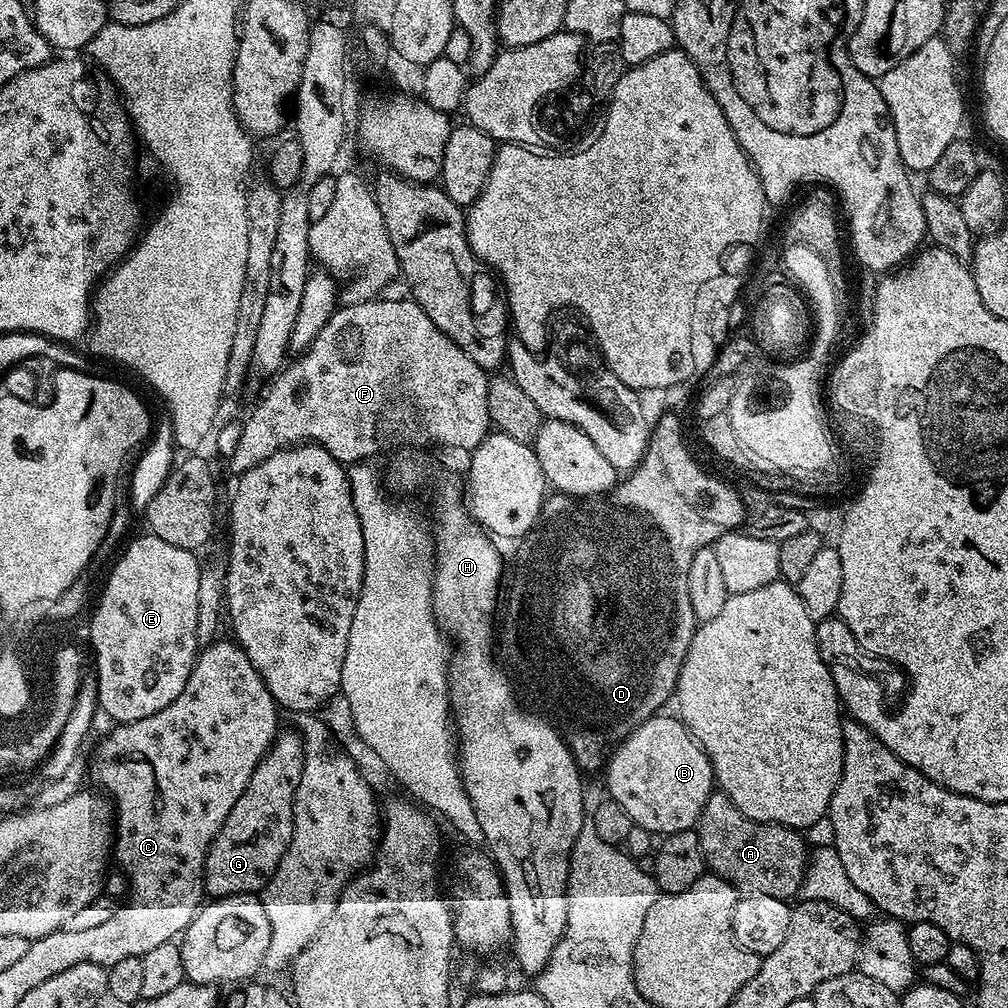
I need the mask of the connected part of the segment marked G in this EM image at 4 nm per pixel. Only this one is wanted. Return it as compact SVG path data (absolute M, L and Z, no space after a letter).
M281 731L276 741L258 762L242 798L234 802L234 810L222 822L222 830L208 847L204 863L204 890L209 897L256 894L265 888L268 879L278 870L278 862L290 846L290 813L296 787L302 778L304 741L299 731Z

